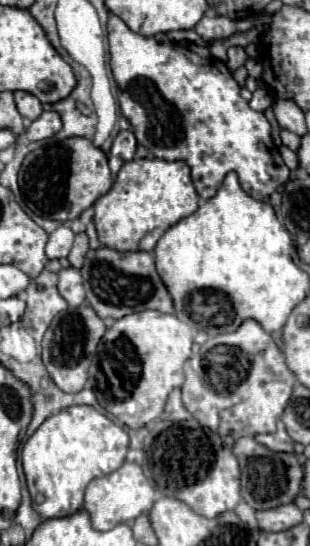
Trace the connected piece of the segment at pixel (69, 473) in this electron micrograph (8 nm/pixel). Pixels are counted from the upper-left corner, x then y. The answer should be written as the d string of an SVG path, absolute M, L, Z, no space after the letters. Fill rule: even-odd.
M73 405L51 417L25 441L21 451L23 473L33 509L41 519L67 517L81 509L83 493L91 479L119 469L129 449L127 431L89 405ZM39 493L45 499L39 499Z

